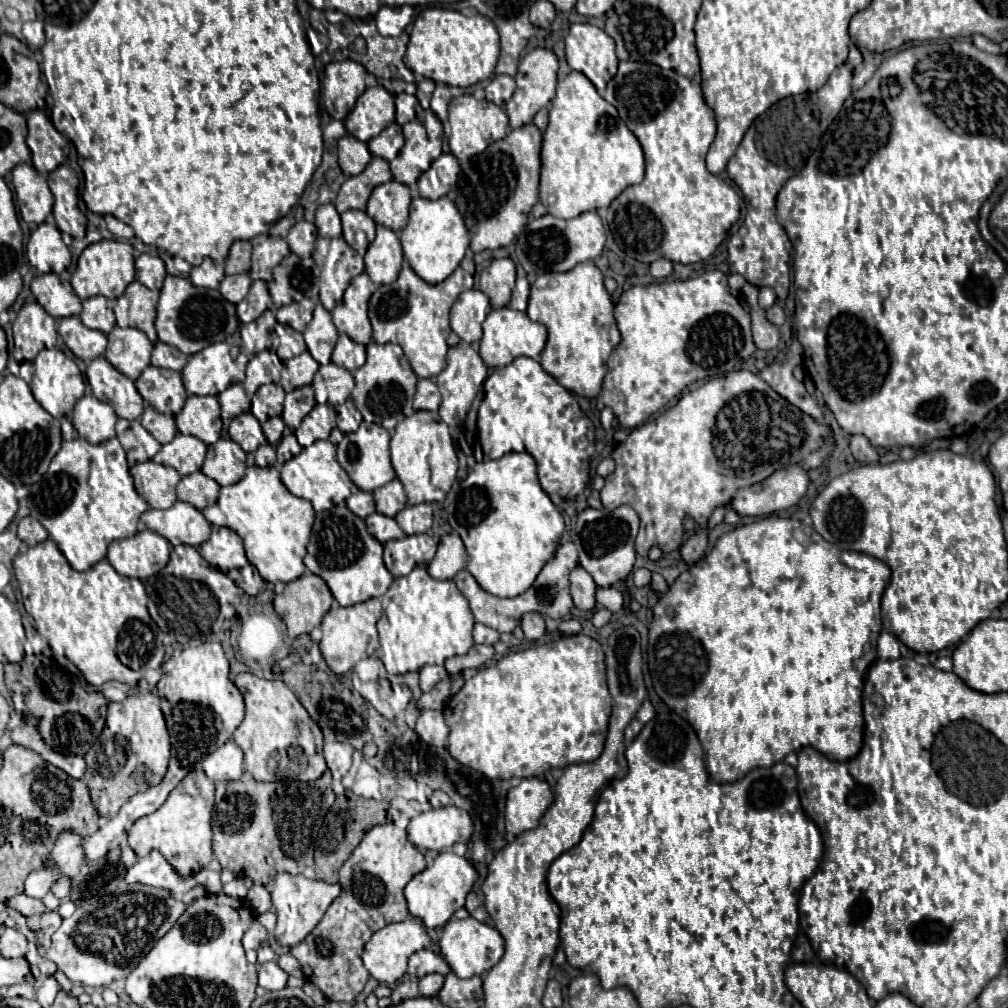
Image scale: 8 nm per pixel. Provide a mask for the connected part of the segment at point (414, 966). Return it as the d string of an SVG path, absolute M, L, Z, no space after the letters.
M429 948L411 954L411 958L409 958L409 968L407 968L407 974L409 974L409 976L421 978L421 976L431 974L431 972L445 974L445 972L449 972L449 966L447 966L447 962L445 962L439 954L435 954L435 952L429 950Z

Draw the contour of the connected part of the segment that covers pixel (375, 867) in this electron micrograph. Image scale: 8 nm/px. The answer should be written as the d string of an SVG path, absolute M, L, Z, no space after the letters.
M391 824L373 826L349 860L339 870L339 884L343 892L329 906L321 922L311 934L291 948L299 960L305 980L315 984L327 1000L353 1002L365 988L369 972L361 962L363 944L387 924L403 922L409 912L403 898L405 884L425 868L425 856L407 840L405 830Z

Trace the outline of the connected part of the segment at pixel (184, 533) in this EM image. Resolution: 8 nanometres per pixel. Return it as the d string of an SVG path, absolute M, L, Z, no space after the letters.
M175 502L167 510L155 510L149 508L141 514L141 522L167 538L173 546L177 544L189 544L189 546L201 546L211 532L211 524L205 520L205 516L187 502Z

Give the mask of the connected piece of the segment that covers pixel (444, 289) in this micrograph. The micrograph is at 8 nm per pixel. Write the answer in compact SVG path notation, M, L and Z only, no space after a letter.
M405 262L399 278L393 284L379 286L369 300L369 320L373 326L373 340L379 344L393 342L399 344L419 378L435 378L445 368L447 354L447 334L449 328L449 308L461 292L473 288L473 276L461 268L453 272L441 284L427 284L419 278L411 266Z

